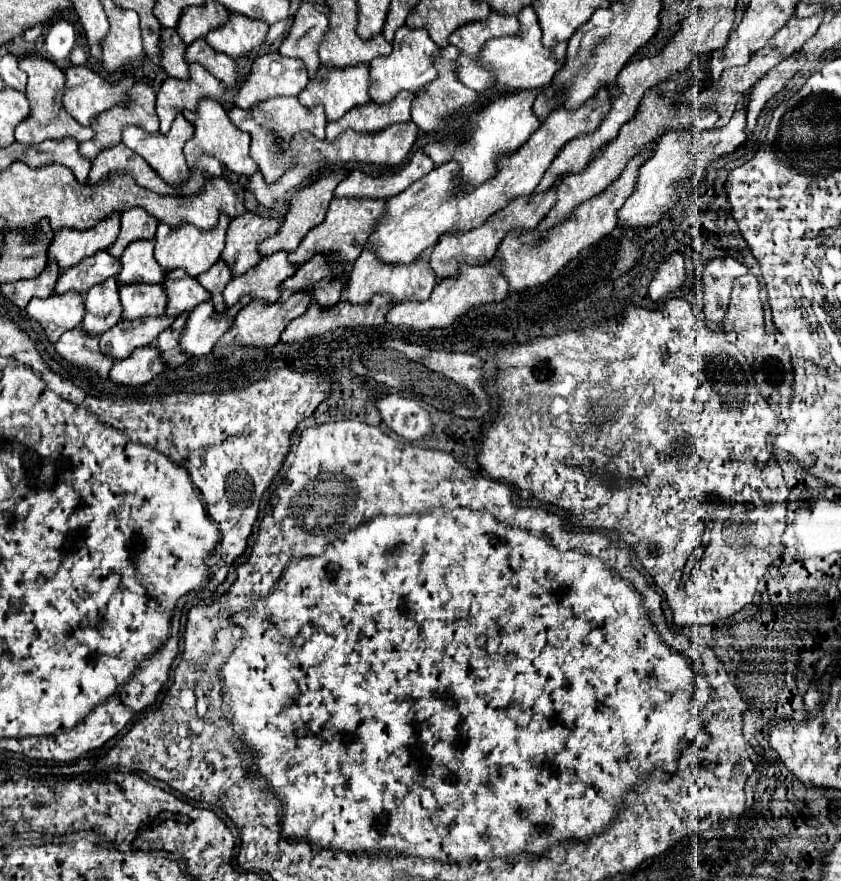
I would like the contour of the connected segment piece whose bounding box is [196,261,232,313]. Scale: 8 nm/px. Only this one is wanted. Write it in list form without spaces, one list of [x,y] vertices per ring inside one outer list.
[[[216,261],[208,271],[204,271],[202,275],[198,275],[196,279],[198,279],[198,283],[212,295],[210,301],[214,303],[214,311],[222,313],[222,311],[226,309],[224,303],[222,303],[222,291],[224,291],[224,287],[226,287],[226,283],[232,279],[230,269],[226,267],[226,263]]]

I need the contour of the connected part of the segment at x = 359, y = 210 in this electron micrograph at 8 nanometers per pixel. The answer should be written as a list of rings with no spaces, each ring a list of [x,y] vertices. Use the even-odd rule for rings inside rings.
[[[332,199],[328,217],[306,235],[306,239],[300,243],[298,251],[288,253],[288,261],[298,269],[320,253],[329,259],[330,263],[352,265],[362,251],[362,239],[366,239],[366,231],[370,231],[370,223],[374,223],[374,219],[378,219],[378,215],[382,215],[382,203],[384,203],[382,199],[366,199],[366,201]]]

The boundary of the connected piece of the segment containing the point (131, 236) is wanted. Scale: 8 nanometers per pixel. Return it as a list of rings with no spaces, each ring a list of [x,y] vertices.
[[[130,209],[126,211],[122,217],[120,217],[120,235],[118,239],[108,247],[108,253],[112,257],[120,257],[124,253],[124,249],[138,241],[138,239],[154,239],[154,233],[156,233],[156,227],[158,227],[158,221],[148,215],[146,211],[142,209]]]

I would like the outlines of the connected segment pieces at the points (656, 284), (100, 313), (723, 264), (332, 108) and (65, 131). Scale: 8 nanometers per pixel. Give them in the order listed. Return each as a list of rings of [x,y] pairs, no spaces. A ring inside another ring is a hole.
[[[672,253],[660,267],[658,273],[654,275],[650,287],[648,287],[648,295],[654,303],[664,301],[668,293],[676,291],[682,287],[682,283],[686,281],[686,265],[684,265],[684,257],[680,253]]]
[[[106,279],[104,283],[94,285],[84,295],[84,319],[82,319],[82,331],[86,335],[102,335],[102,331],[108,331],[118,323],[118,315],[122,315],[122,305],[118,303],[118,285],[112,279]]]
[[[726,257],[726,259],[712,259],[706,267],[698,267],[696,273],[698,277],[702,277],[702,285],[704,285],[704,293],[702,293],[704,315],[710,321],[720,323],[724,317],[726,299],[730,299],[732,293],[734,279],[746,275],[748,267],[740,265],[732,257]]]
[[[322,67],[322,75],[318,75],[318,79],[314,79],[314,83],[308,83],[308,89],[302,95],[298,95],[298,101],[310,109],[316,105],[322,105],[328,121],[334,123],[350,109],[370,103],[368,81],[370,81],[368,67],[350,67],[350,71],[326,71],[326,67]]]
[[[24,57],[20,59],[20,69],[28,75],[28,87],[26,87],[26,97],[30,101],[30,119],[24,119],[16,127],[16,141],[28,147],[40,145],[46,139],[62,141],[66,137],[74,137],[78,143],[94,139],[94,129],[92,127],[82,127],[62,105],[62,97],[66,91],[66,75],[48,59],[42,57]]]

